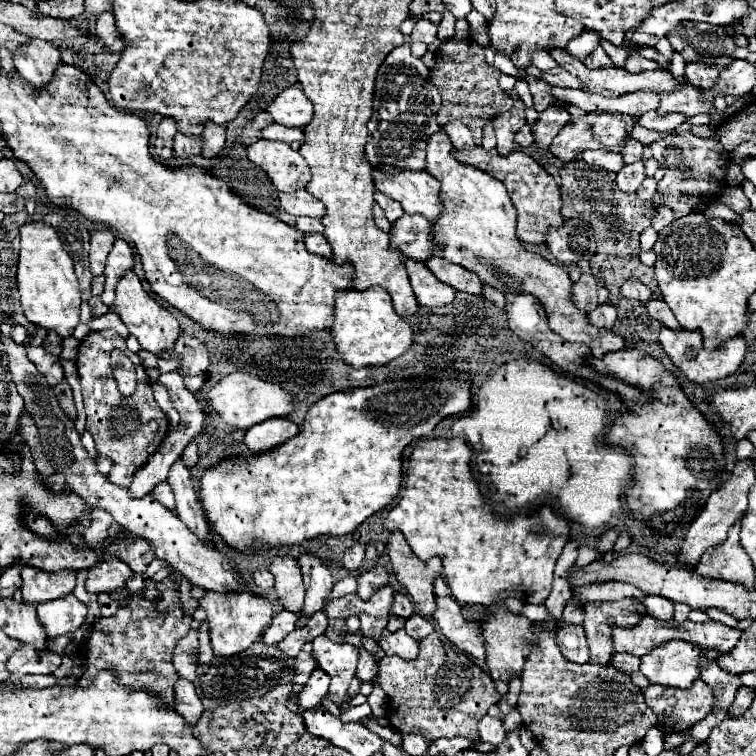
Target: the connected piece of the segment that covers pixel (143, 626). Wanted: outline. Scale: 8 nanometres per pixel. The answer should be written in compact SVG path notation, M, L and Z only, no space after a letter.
M165 578L163 582L157 582L161 596L157 602L149 602L143 600L141 594L131 594L131 602L117 610L111 618L97 618L93 624L93 634L89 638L89 642L83 646L83 656L87 658L87 672L78 678L77 684L81 687L87 687L92 684L97 673L104 669L113 670L117 674L117 678L131 688L151 688L153 692L157 692L163 700L173 702L175 694L173 694L173 684L179 678L177 670L173 668L173 648L177 646L180 640L183 640L189 630L191 630L191 616L187 616L181 606L179 606L179 596L177 596L177 582Z

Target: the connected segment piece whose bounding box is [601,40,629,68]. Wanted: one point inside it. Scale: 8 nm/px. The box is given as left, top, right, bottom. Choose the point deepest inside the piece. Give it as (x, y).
(618, 55)

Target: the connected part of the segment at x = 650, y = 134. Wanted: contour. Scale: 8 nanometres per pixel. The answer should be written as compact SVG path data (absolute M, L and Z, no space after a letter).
M635 124L630 136L639 142L641 142L644 146L651 144L651 142L655 142L655 140L659 140L664 138L665 136L671 134L672 130L667 130L665 132L656 132L654 130L648 130Z

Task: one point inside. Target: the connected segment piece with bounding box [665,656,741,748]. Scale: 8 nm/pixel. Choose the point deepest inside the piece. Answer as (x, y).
(724, 684)

